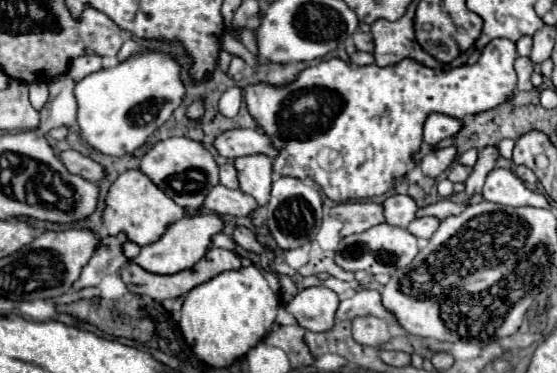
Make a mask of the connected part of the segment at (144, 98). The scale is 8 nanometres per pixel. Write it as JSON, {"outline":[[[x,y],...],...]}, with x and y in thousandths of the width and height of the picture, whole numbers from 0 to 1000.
{"outline":[[[260,137],[246,142],[206,180],[171,190],[156,201],[153,212],[135,223],[135,260],[138,260],[138,330],[145,340],[145,362],[153,378],[160,378],[174,405],[189,416],[228,416],[250,399],[268,362],[275,362],[307,308],[311,298],[329,276],[332,260],[332,228],[325,212],[325,174],[318,158],[303,142],[285,137]]]}

